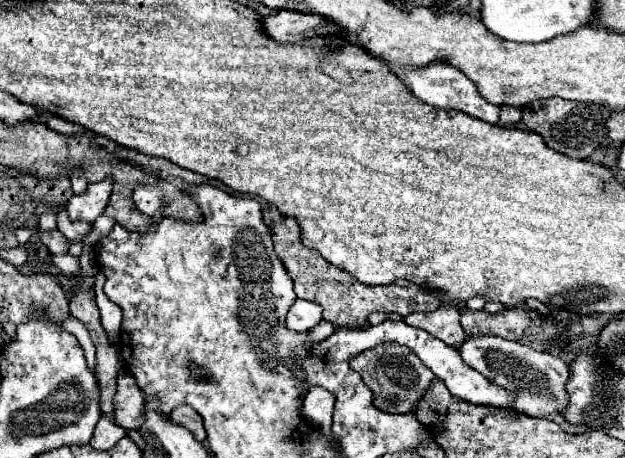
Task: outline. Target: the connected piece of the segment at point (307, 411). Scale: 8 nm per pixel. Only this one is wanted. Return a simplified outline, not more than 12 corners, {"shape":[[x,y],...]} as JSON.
{"shape":[[310,388],[304,416],[328,438],[334,396],[324,388]]}

